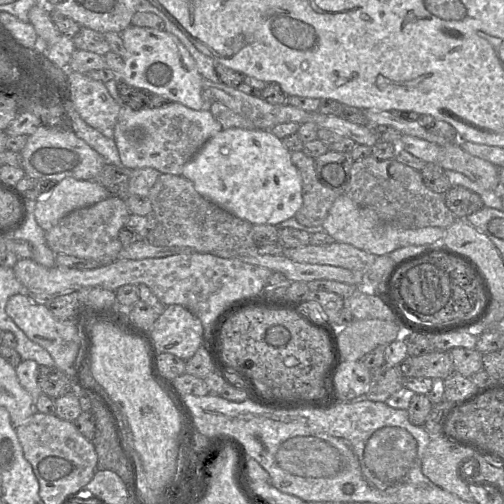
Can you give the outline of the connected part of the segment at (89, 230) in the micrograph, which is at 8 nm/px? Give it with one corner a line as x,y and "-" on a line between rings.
110,196
94,205
76,209
63,217
54,227
45,232
46,243
56,254
65,254
97,261
107,265
118,259
122,249
119,230
126,225
131,213
125,200

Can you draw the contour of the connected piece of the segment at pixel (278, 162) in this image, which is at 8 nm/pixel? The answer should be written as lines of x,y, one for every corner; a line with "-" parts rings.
222,129
212,136
183,167
182,176
190,180
195,190
212,203
252,225
278,225
295,217
301,208
302,178
292,163
291,152
282,140
270,130
263,129

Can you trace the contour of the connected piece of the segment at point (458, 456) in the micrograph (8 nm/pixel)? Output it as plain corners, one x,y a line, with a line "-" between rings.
436,435
424,452
422,473
443,490
464,501
473,502
468,484
475,471
477,456
473,448
450,443

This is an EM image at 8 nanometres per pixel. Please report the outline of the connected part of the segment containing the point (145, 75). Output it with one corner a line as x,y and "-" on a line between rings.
130,25
121,32
121,37
126,57
118,74
120,80
131,88
147,90
160,99
166,98
197,111
203,108
202,76
194,58
175,35
166,30

